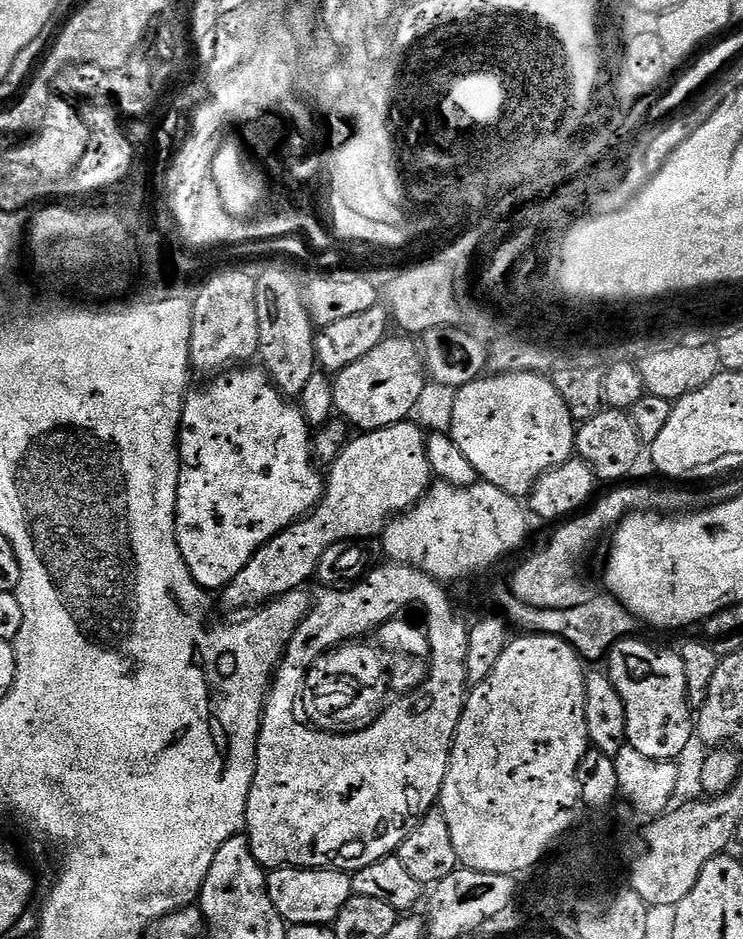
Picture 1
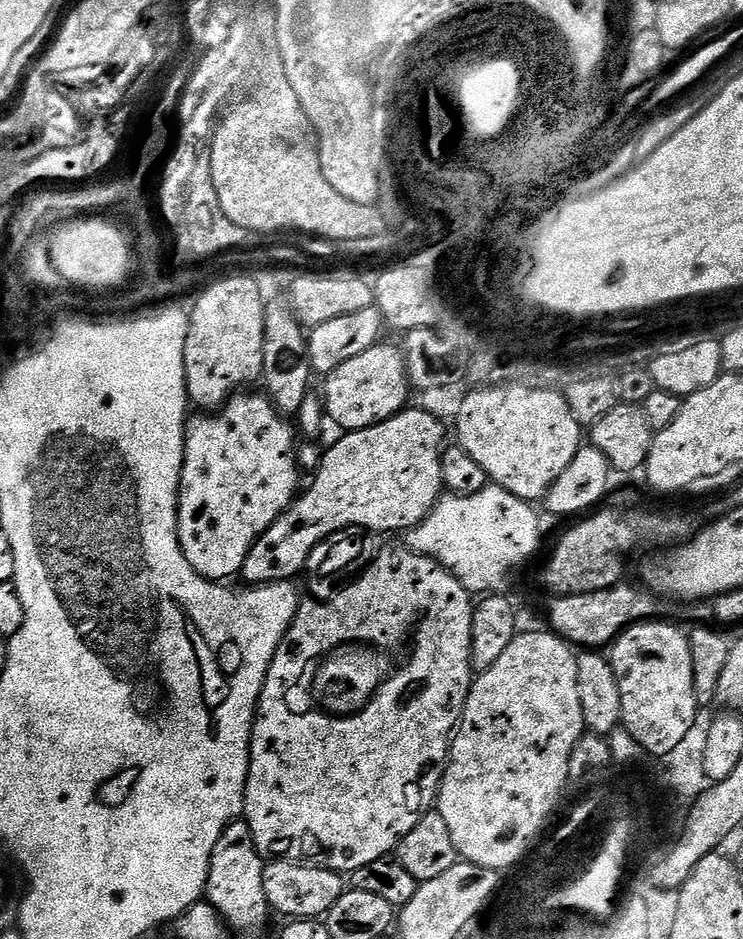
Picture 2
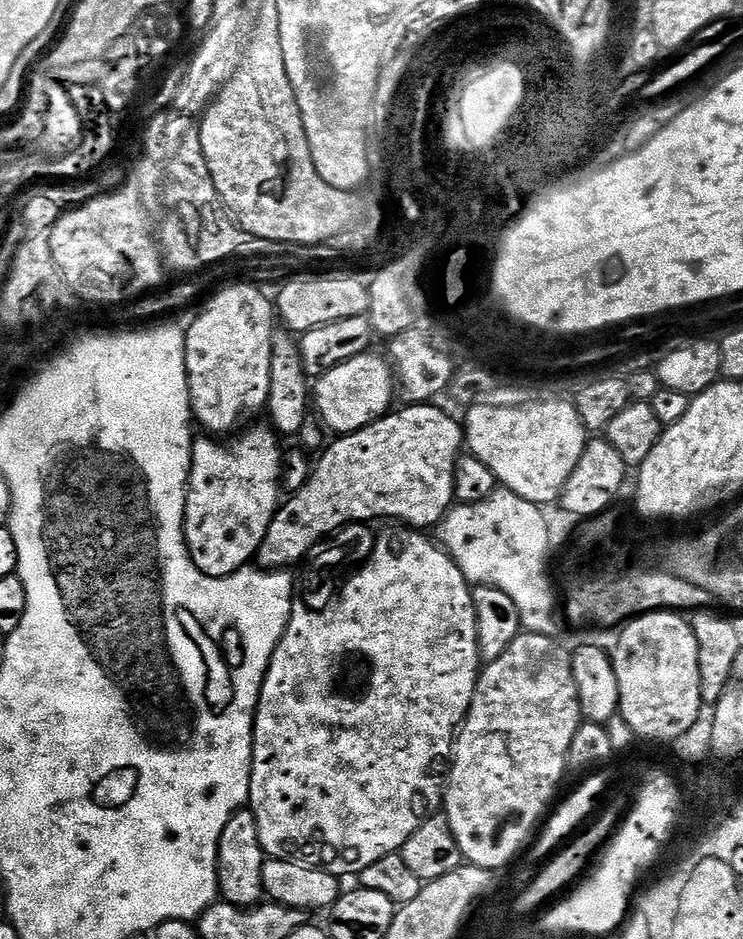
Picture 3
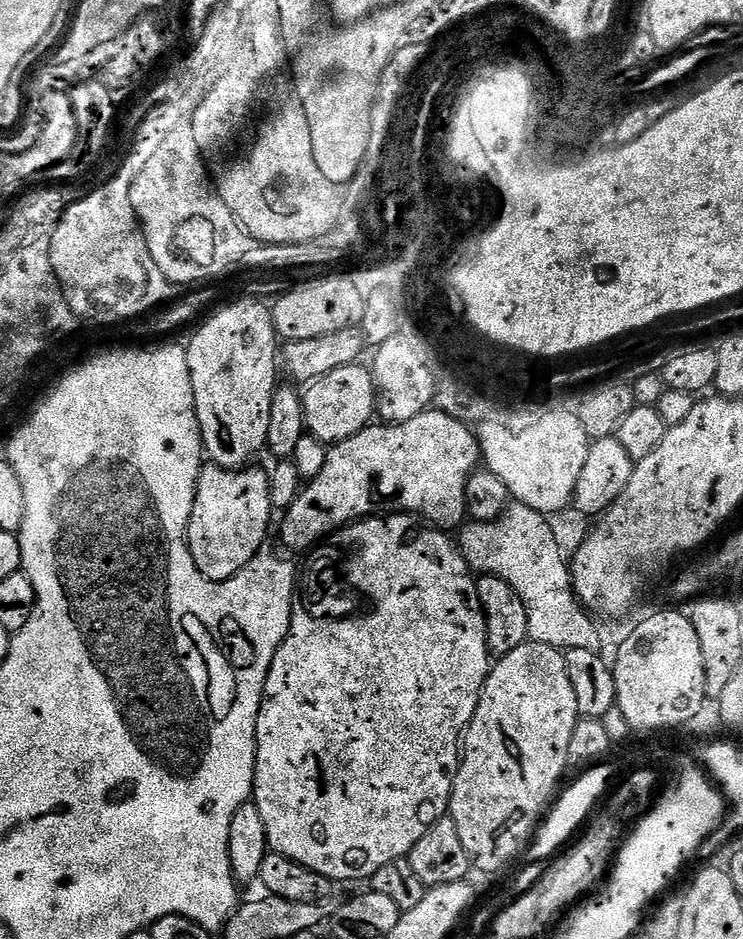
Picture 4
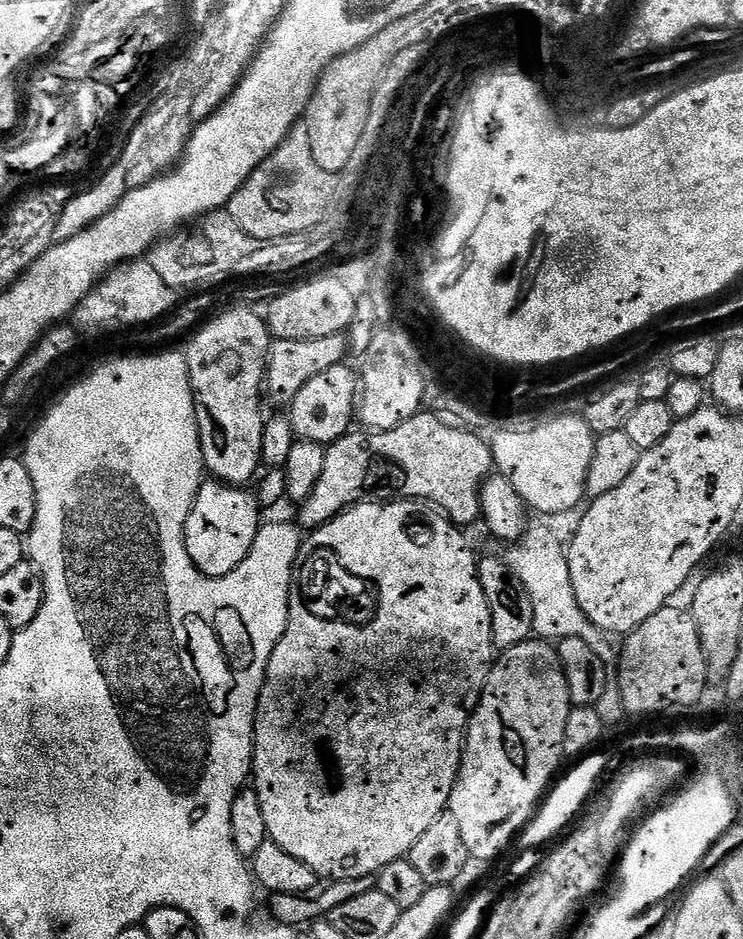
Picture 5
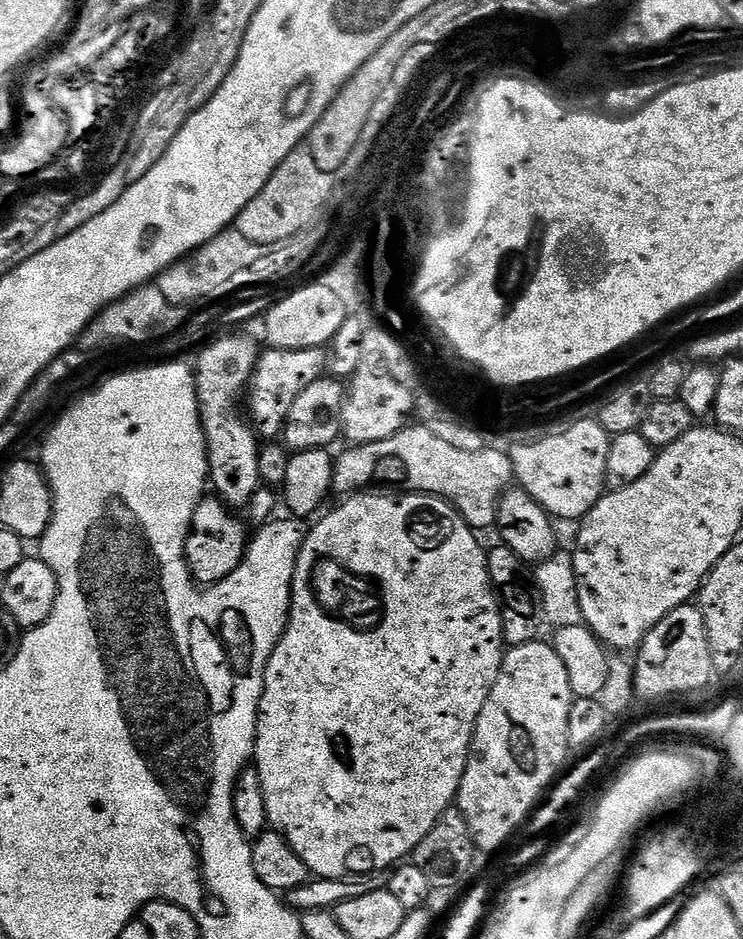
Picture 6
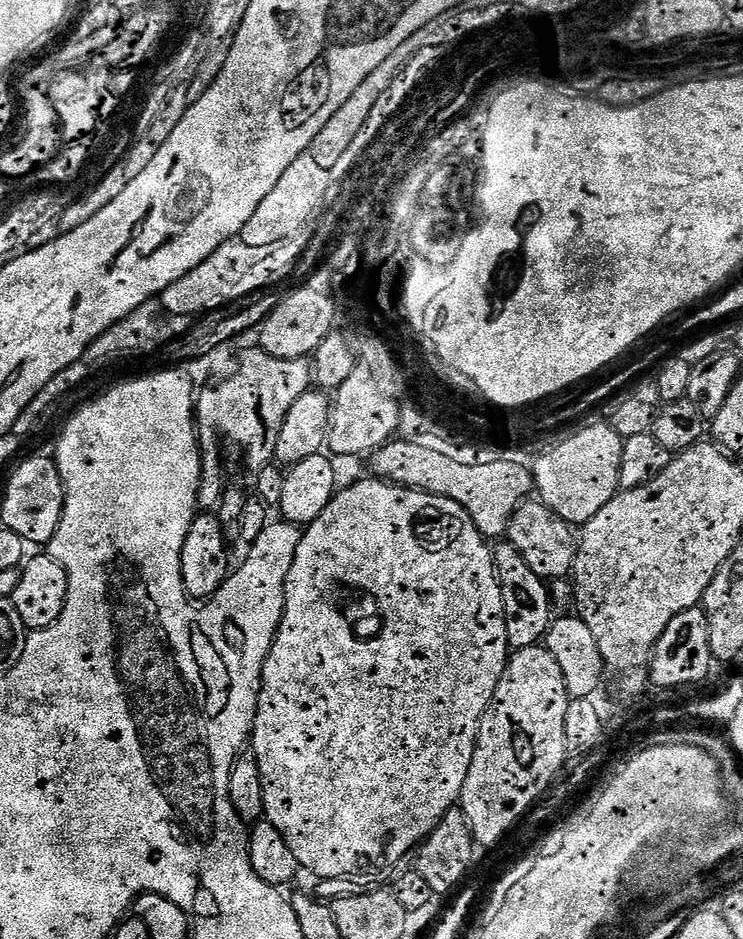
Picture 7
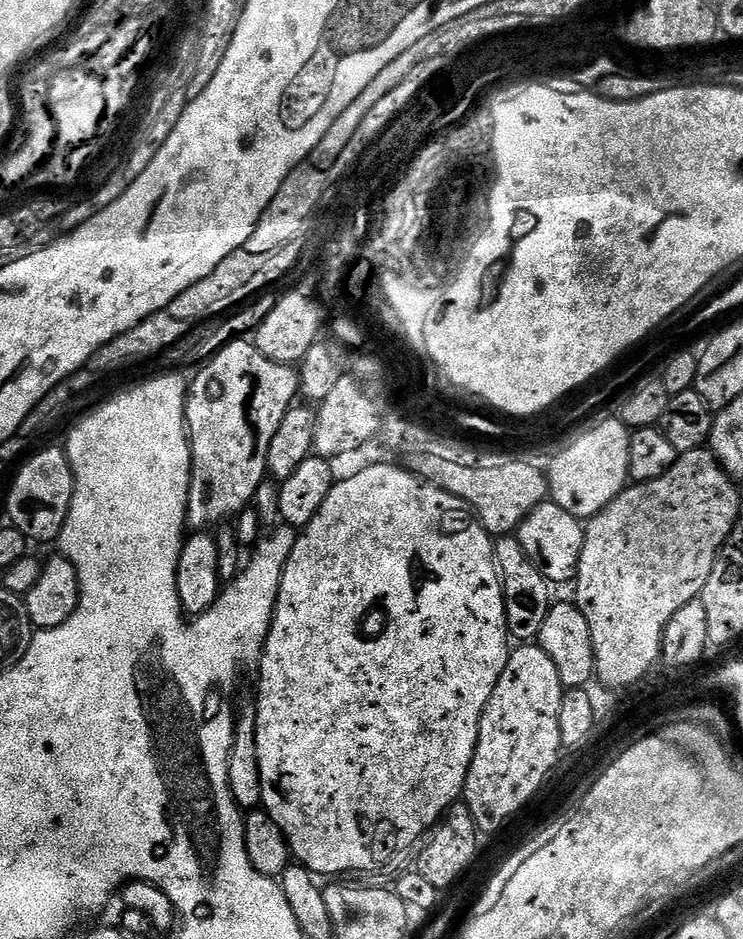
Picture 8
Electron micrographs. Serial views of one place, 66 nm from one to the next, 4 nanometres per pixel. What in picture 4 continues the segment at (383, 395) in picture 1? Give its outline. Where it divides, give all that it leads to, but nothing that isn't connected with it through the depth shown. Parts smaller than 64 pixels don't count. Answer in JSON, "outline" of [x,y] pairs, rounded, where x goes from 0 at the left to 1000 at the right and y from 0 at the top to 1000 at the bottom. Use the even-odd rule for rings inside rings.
{"outline":[[[489,387],[467,388],[444,398],[427,400],[408,414],[409,454],[413,463],[428,466],[437,475],[458,473],[466,466],[497,455],[507,442],[506,408]]]}

